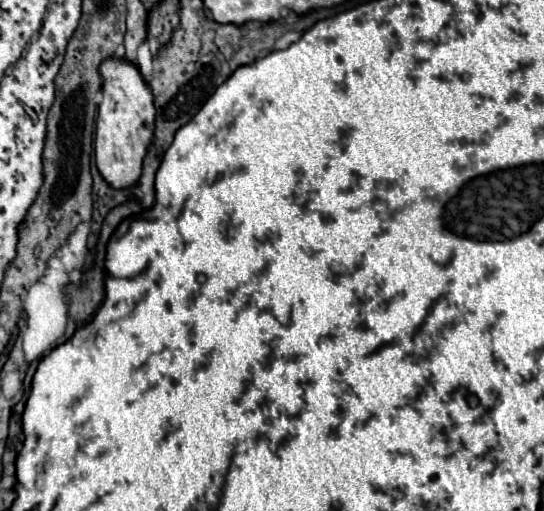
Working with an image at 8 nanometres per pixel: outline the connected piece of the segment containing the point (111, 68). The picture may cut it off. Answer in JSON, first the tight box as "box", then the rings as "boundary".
{"box":[96,59,156,189],"boundary":[[[124,59],[104,61],[100,65],[100,73],[104,79],[104,99],[98,107],[96,119],[96,167],[112,189],[128,189],[138,185],[142,175],[142,159],[146,157],[152,143],[156,117],[154,99],[140,71],[130,63],[124,63]]]}

